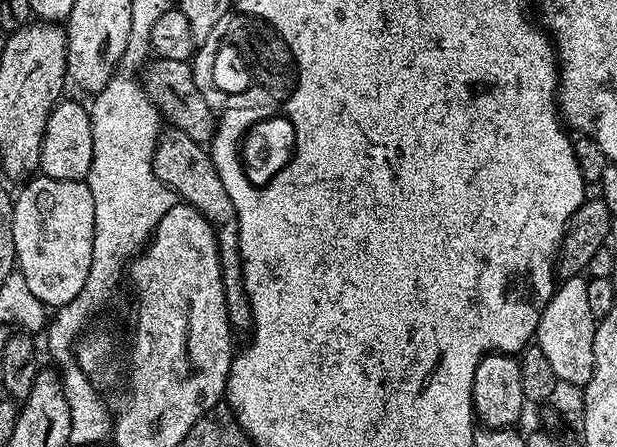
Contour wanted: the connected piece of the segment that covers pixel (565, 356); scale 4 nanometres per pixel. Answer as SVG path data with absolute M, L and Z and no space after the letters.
M576 277L562 280L547 302L543 316L539 318L537 344L552 365L557 379L564 384L567 382L585 385L589 381L593 369L593 333L596 322L595 315L589 309L587 279Z

